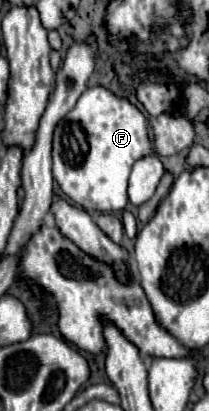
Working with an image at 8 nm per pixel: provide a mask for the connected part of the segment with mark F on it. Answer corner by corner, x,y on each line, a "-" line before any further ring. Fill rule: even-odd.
104,86
88,88
80,98
78,104
58,122
54,130
54,150
52,150
52,172
60,186
60,190
72,198
76,204
80,204
88,212
122,212
128,206
128,176
134,162
138,162
144,156
152,154
152,142
150,142
150,130
148,120
142,114
138,106
128,102
126,98
120,98
106,90

